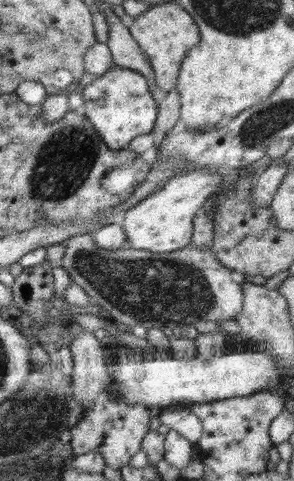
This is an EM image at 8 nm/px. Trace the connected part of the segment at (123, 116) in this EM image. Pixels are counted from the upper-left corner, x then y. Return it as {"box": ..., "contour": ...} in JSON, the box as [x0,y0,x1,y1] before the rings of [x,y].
{"box":[82,66,159,151],"contour":[[[114,66],[86,85],[82,96],[85,102],[84,116],[112,151],[127,148],[132,139],[154,129],[159,98],[148,90],[146,78],[134,69]]]}

